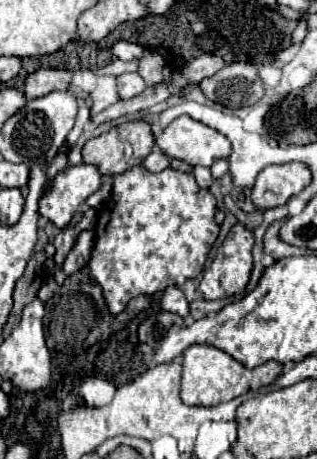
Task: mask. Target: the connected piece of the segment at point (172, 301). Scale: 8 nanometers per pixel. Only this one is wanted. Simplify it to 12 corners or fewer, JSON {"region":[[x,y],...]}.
{"region":[[168,287],[162,309],[186,317],[188,301],[180,287]]}

